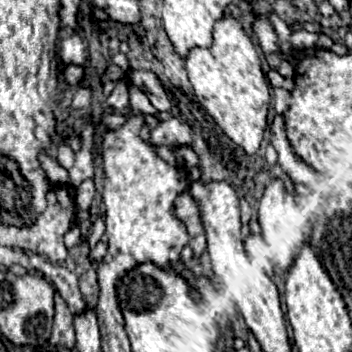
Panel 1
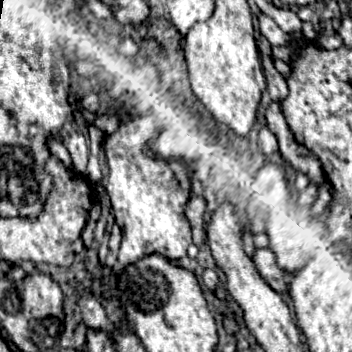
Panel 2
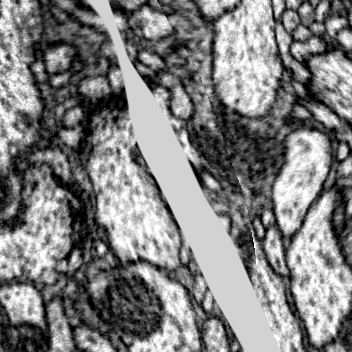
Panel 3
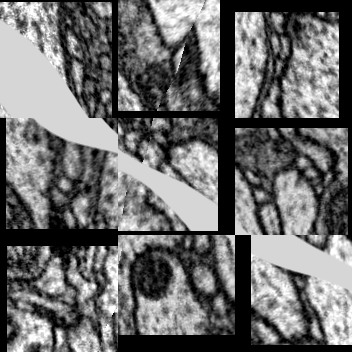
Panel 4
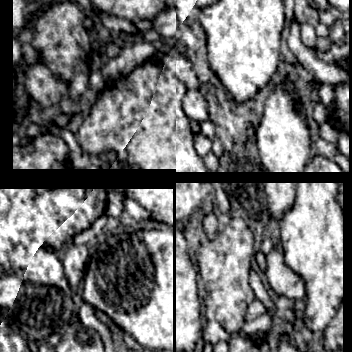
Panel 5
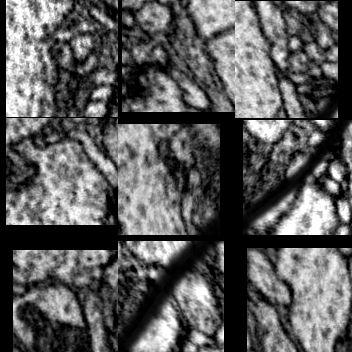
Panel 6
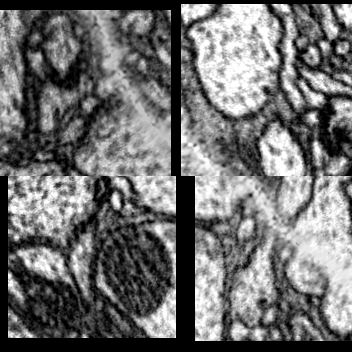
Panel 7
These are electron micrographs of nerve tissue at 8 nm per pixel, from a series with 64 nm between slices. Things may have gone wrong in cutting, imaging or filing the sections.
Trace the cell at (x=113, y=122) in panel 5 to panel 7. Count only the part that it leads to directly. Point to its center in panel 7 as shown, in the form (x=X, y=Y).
(x=124, y=142)

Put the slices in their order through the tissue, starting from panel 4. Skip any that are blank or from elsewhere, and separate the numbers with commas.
4, 1, 2, 3, 6, 7, 5

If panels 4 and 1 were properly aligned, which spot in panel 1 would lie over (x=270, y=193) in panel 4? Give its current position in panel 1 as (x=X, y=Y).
(x=255, y=219)

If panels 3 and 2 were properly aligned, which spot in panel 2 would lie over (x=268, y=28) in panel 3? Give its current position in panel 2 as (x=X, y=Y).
(x=247, y=38)

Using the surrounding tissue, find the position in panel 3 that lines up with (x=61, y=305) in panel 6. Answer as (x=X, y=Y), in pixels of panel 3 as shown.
(x=25, y=301)

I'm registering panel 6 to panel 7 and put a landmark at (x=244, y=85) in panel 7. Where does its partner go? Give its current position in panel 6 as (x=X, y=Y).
(x=251, y=102)

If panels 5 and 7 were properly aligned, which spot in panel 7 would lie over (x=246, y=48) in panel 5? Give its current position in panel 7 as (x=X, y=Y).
(x=243, y=62)

